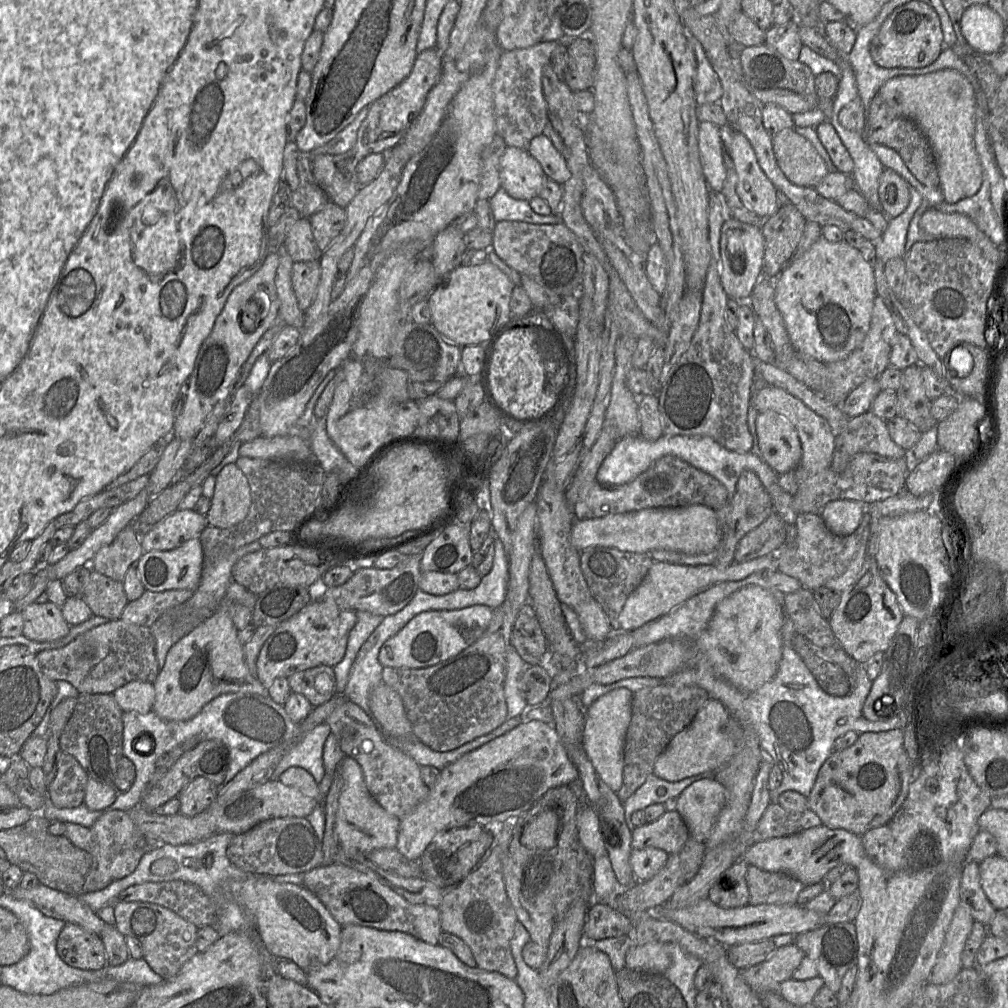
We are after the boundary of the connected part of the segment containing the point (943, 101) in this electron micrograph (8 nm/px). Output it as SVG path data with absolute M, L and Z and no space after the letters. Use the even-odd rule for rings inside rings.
M955 70L898 76L878 93L900 116L914 122L927 138L937 163L940 189L948 203L975 195L982 184L982 164L975 149L976 95L969 80Z

